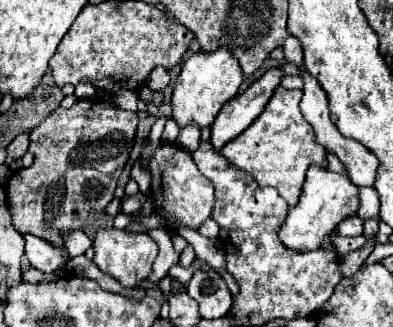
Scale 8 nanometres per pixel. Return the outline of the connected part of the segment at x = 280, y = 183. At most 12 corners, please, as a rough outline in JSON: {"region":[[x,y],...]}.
{"region":[[277,87],[265,111],[219,153],[293,207],[325,149]]}

